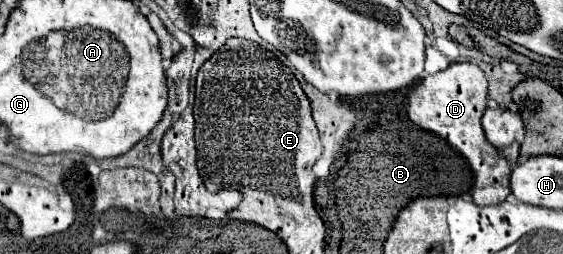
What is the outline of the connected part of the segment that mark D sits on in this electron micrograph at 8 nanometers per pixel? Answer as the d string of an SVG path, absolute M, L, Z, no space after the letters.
M449 64L445 70L423 78L409 94L407 114L413 124L423 130L429 130L443 140L447 140L471 166L475 174L473 184L473 202L477 206L499 204L507 198L511 164L499 154L499 150L487 142L481 116L487 108L487 80L483 70L477 64Z

